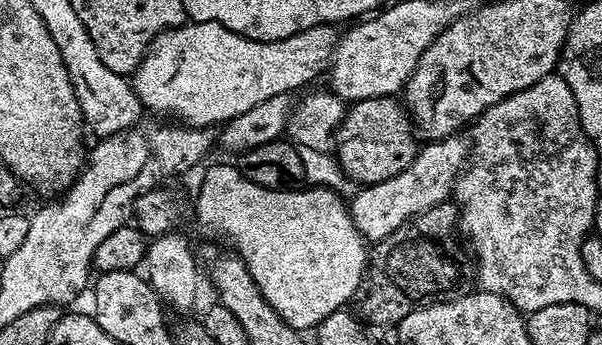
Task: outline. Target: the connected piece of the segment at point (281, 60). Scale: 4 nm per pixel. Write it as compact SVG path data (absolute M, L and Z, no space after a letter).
M185 22L181 27L179 28L170 28L167 32L163 32L158 36L158 38L155 39L151 43L151 47L147 49L147 54L146 56L143 57L143 60L141 63L139 63L139 68L136 70L136 72L133 73L133 87L135 90L135 93L137 94L137 98L142 102L144 109L148 113L151 112L172 112L173 115L176 116L177 119L176 121L182 122L184 125L193 127L193 128L206 128L210 129L212 127L211 124L216 124L216 126L222 126L227 123L228 120L232 120L233 118L237 118L241 114L245 114L245 110L253 110L253 106L259 105L261 102L265 102L269 98L273 98L274 96L285 96L288 94L295 94L295 91L298 90L298 88L303 88L306 89L308 86L306 84L311 84L314 82L315 79L318 78L319 75L326 73L328 69L331 67L331 57L335 55L335 47L339 45L339 38L340 38L340 33L336 31L332 25L329 24L318 24L317 26L313 26L309 30L301 30L297 34L293 34L289 38L281 38L280 40L250 40L249 38L245 38L241 34L233 34L233 30L225 30L225 26L221 26L217 22L205 22L204 24L200 24L198 22Z

